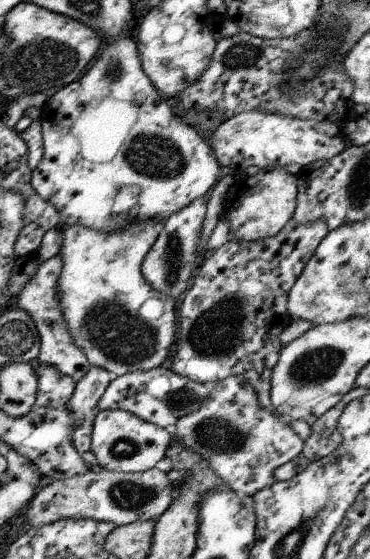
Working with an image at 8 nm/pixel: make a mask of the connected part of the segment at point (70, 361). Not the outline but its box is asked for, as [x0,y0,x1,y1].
[16,254,89,384]

